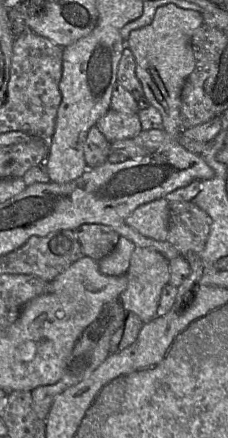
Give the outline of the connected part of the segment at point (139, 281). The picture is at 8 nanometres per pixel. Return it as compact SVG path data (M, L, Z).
M136 246L125 275L127 287L120 295L124 310L136 314L143 323L153 320L162 289L170 279L168 260L154 249Z

